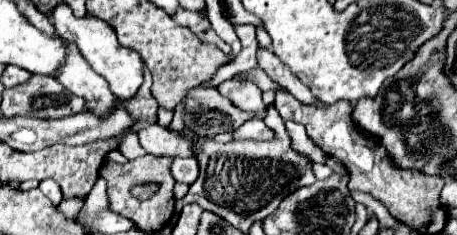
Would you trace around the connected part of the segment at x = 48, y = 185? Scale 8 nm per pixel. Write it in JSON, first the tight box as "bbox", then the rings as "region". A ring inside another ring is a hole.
{"bbox":[39,179,61,205],"region":[[[43,179],[39,183],[39,189],[43,191],[45,197],[49,197],[53,201],[53,205],[59,205],[59,201],[61,201],[61,189],[59,189],[59,185],[53,179]]]}

